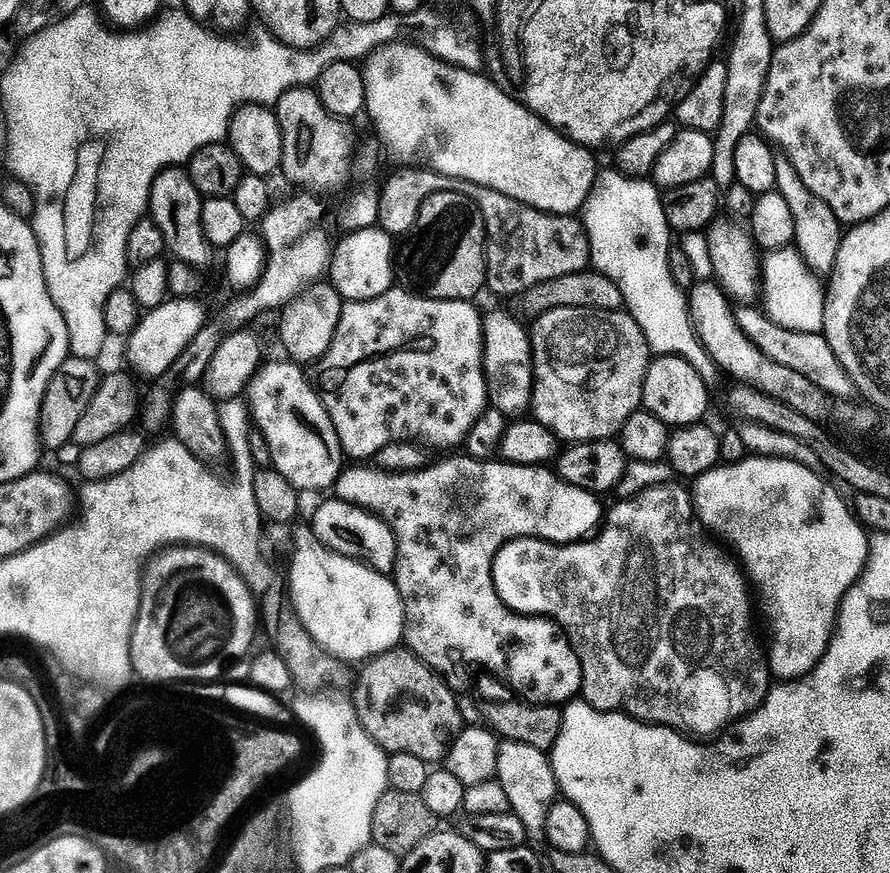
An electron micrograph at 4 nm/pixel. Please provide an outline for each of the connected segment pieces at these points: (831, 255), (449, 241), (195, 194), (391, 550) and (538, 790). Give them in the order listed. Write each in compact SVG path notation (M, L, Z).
M783 154L777 155L776 158L775 191L780 192L782 198L786 198L786 206L790 206L790 214L794 214L795 251L799 252L802 259L808 263L810 271L815 272L817 277L831 277L836 270L836 259L846 235L840 219L834 214L834 210L830 210L830 206L826 206L826 202L822 202L822 198L806 190L806 182L798 178L792 163Z
M455 191L426 198L404 248L404 280L411 291L431 300L475 301L488 282L488 231L480 207Z
M180 166L164 169L157 174L156 180L152 184L150 219L164 236L167 251L175 259L186 262L197 270L204 270L214 255L214 249L209 244L202 226L204 201L205 197L200 195L200 191L196 189L194 182L190 182L188 171Z
M329 498L313 514L310 527L312 533L330 550L348 556L352 560L359 560L361 564L368 565L373 572L395 573L396 562L400 559L400 547L396 542L396 535L387 520L381 520L367 508Z
M503 739L499 743L496 779L506 791L512 812L524 824L525 845L534 853L545 853L550 846L546 834L546 815L549 813L549 806L556 802L560 792L549 755L534 746Z

